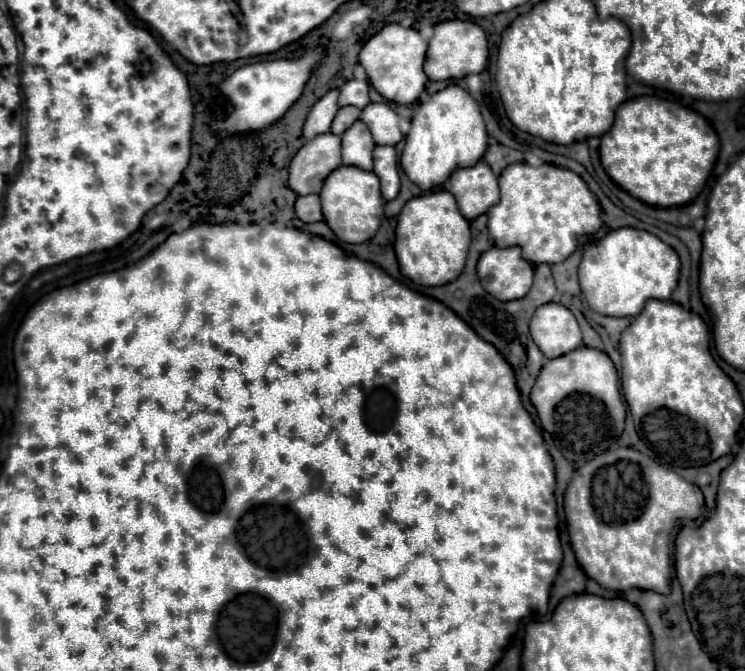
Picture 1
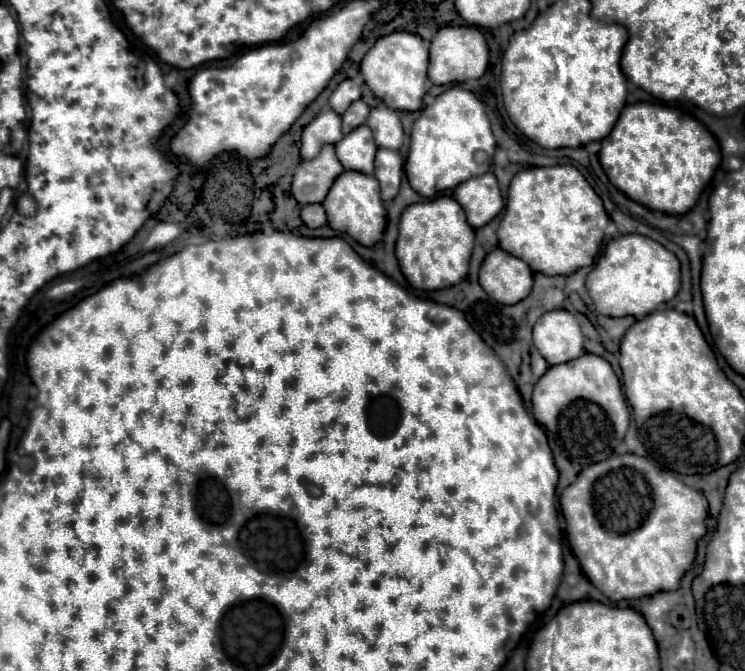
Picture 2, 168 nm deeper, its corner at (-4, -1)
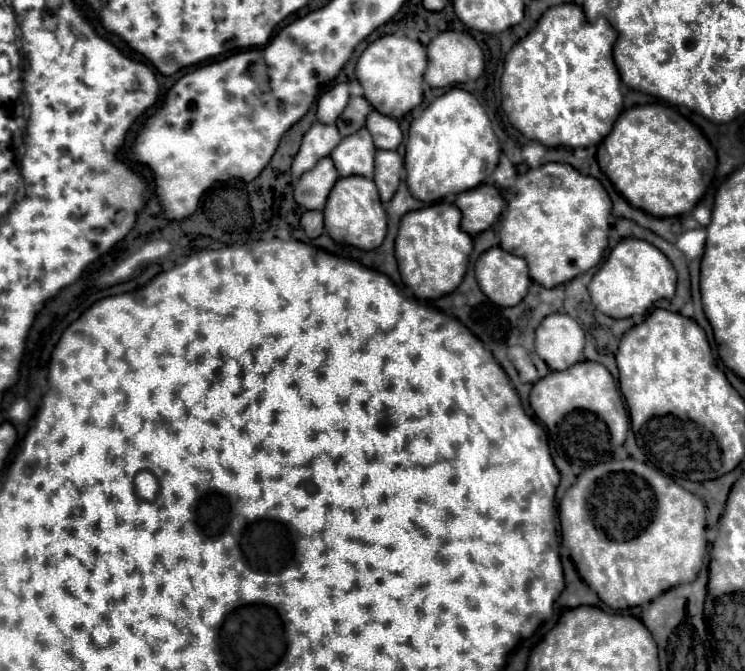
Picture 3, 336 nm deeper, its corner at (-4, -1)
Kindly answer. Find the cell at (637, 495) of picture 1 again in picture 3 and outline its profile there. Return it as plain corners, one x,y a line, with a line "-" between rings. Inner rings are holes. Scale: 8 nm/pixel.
631,457
585,469
559,503
559,523
561,543
569,549
577,571
583,573
581,579
611,609
629,609
649,603
671,587
693,581
704,564
705,503
671,481
665,473
659,473
659,469
651,469

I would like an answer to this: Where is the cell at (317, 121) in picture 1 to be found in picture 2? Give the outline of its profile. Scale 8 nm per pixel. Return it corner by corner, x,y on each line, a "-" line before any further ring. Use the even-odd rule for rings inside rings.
333,109
319,113
301,133
301,159
311,159
325,143
337,143
341,133
341,115

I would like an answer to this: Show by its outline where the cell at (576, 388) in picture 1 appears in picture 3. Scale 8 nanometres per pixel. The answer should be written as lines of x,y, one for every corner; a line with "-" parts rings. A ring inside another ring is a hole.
581,361
571,369
551,371
533,385
529,403
537,419
545,423
555,451
577,467
591,467
613,459
613,451
627,437
627,409
611,373
595,361

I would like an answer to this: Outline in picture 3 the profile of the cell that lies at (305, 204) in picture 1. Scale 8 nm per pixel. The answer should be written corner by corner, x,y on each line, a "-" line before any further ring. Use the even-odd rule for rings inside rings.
305,211
301,217
301,227
307,237
315,239
323,233
323,213
321,211

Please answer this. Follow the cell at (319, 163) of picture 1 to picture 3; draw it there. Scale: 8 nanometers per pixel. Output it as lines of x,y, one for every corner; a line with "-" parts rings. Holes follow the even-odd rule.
323,157
315,169
307,171
299,183
295,185
295,201
303,209
319,209
323,211
323,205
327,203
327,193
331,191
331,185
339,179
339,173
329,157

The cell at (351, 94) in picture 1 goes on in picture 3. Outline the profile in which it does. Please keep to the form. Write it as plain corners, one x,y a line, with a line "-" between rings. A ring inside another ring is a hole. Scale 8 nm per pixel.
337,83
327,93
321,95
321,99
317,103
317,121
323,121
327,125
335,123
337,117
347,107
347,101
349,101
349,85

